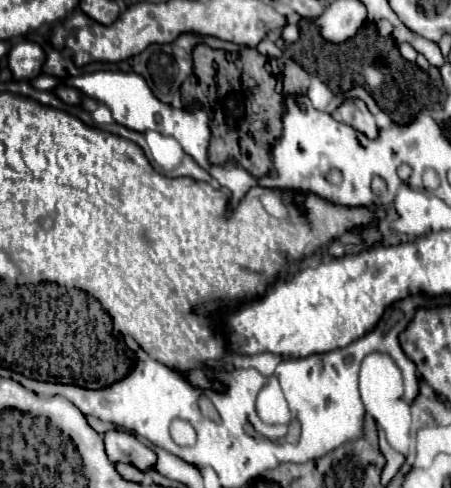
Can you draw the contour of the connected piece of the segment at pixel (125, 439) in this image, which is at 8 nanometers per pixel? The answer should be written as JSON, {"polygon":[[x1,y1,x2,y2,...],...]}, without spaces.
{"polygon":[[111,429,105,433,105,451,111,463,131,463,141,471,153,467,155,453,127,431]]}

